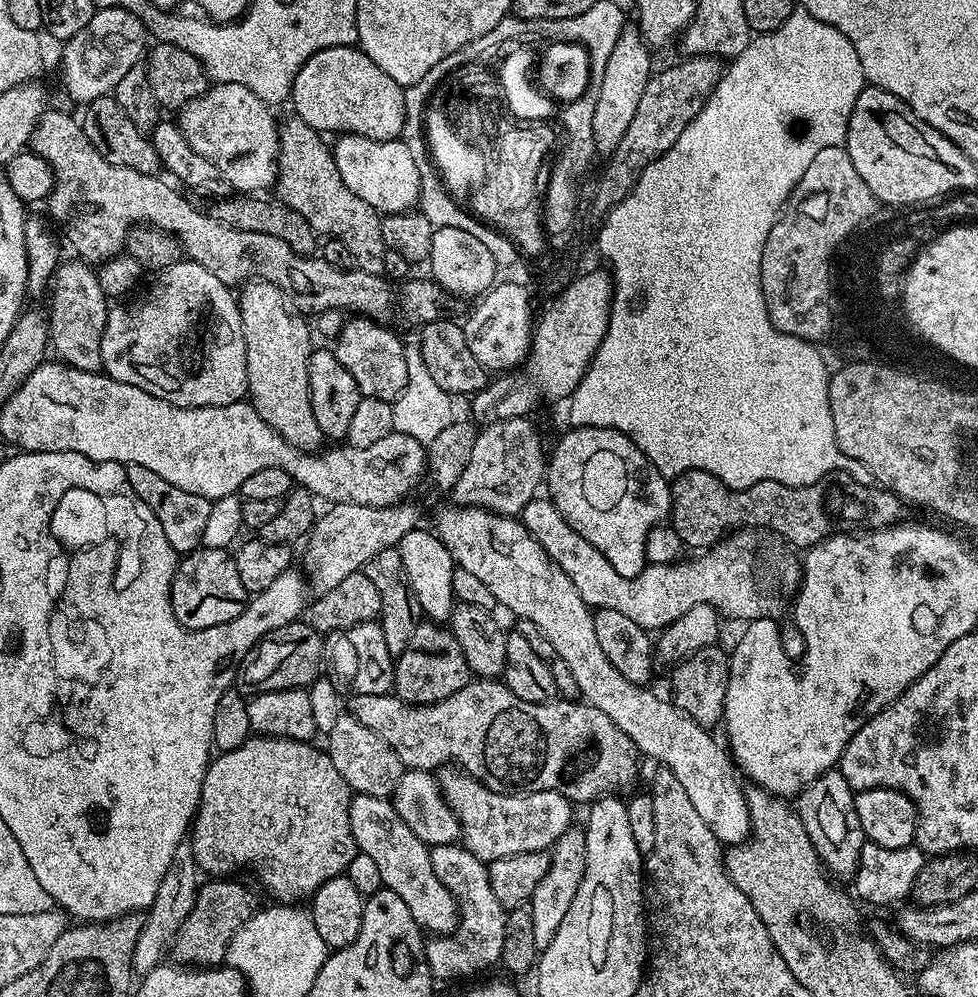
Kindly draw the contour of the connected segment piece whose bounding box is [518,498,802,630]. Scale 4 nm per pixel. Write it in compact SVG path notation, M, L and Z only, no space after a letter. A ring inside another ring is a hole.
M535 498L520 512L519 519L530 530L530 534L546 550L546 554L562 570L566 570L566 578L578 586L578 594L582 594L582 602L586 602L589 608L597 610L605 608L608 611L617 611L626 614L631 621L636 622L638 627L647 630L663 630L669 624L673 624L682 614L686 614L690 604L708 604L711 608L716 609L721 617L732 620L744 620L751 622L753 620L770 620L779 617L779 612L787 613L790 605L795 601L798 593L802 588L802 564L798 559L797 553L786 543L785 539L775 532L767 530L740 530L727 538L720 540L719 543L709 547L708 560L702 560L698 555L687 562L677 563L674 568L664 576L664 580L672 580L672 596L668 596L668 604L656 604L656 564L648 564L652 572L644 576L644 596L636 596L636 584L633 584L630 578L622 578L610 562L606 562L604 557L597 548L590 546L582 534L578 534L562 518L562 514L554 505L551 499Z

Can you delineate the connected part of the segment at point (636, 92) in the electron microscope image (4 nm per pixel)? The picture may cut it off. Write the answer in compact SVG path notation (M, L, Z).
M634 24L625 25L624 32L619 36L618 44L607 63L606 74L603 75L600 87L598 106L595 107L592 121L595 148L599 157L612 156L634 120L639 99L642 98L642 93L646 90L646 83L654 71L650 55L652 55L651 49L640 35L639 27Z

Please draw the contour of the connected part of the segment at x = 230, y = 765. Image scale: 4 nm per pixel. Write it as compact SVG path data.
M260 734L255 738L247 739L237 749L229 752L220 752L209 763L202 782L202 790L200 791L200 807L196 809L194 823L190 828L192 853L196 859L196 867L201 873L209 872L209 877L224 878L229 874L234 874L230 872L236 872L239 868L253 868L256 871L257 878L264 883L265 890L274 899L280 900L276 902L307 901L327 880L347 873L350 862L356 857L358 851L355 840L351 836L350 812L348 810L354 793L342 778L342 774L338 774L338 769L335 768L334 762L328 757L327 751L323 747L315 748L314 745L315 743L307 740L286 740L279 736Z

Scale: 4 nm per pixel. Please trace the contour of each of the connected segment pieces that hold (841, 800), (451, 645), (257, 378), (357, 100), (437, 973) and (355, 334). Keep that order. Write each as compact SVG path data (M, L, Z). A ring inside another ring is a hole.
M839 770L824 772L799 793L798 811L800 821L806 826L806 834L820 855L820 862L833 877L855 877L856 868L860 865L860 851L866 843L862 830L862 822L856 813L856 798L854 790L846 782Z
M436 622L416 625L410 646L395 661L395 695L408 704L437 704L463 688L469 679L468 663L462 654L462 646L452 637L447 627Z
M254 279L249 283L245 283L238 292L238 303L240 306L240 317L242 318L242 334L246 342L246 370L248 371L248 396L250 403L254 406L254 410L258 410L258 414L262 418L262 422L266 422L277 434L279 434L286 442L290 442L290 446L294 446L303 452L318 452L325 447L326 437L322 434L322 430L318 426L318 422L314 422L314 410L310 402L310 390L308 389L308 371L310 370L310 354L314 351L314 343L312 344L312 332L308 329L309 322L303 315L297 314L290 307L286 296L268 280Z
M356 46L327 48L311 56L294 78L291 104L295 119L321 134L348 133L382 141L399 140L404 134L404 88Z
M459 843L431 845L430 863L438 881L450 890L459 908L459 924L451 935L433 935L424 945L424 962L432 972L433 981L460 980L463 976L472 976L475 972L484 972L487 968L497 967L502 954L502 938L506 934L506 909L498 902L498 894L492 889L492 879L488 876L488 864L479 860L470 850Z
M352 316L342 328L334 345L336 357L354 378L361 395L393 405L407 386L407 351L401 340L390 330L367 316Z

